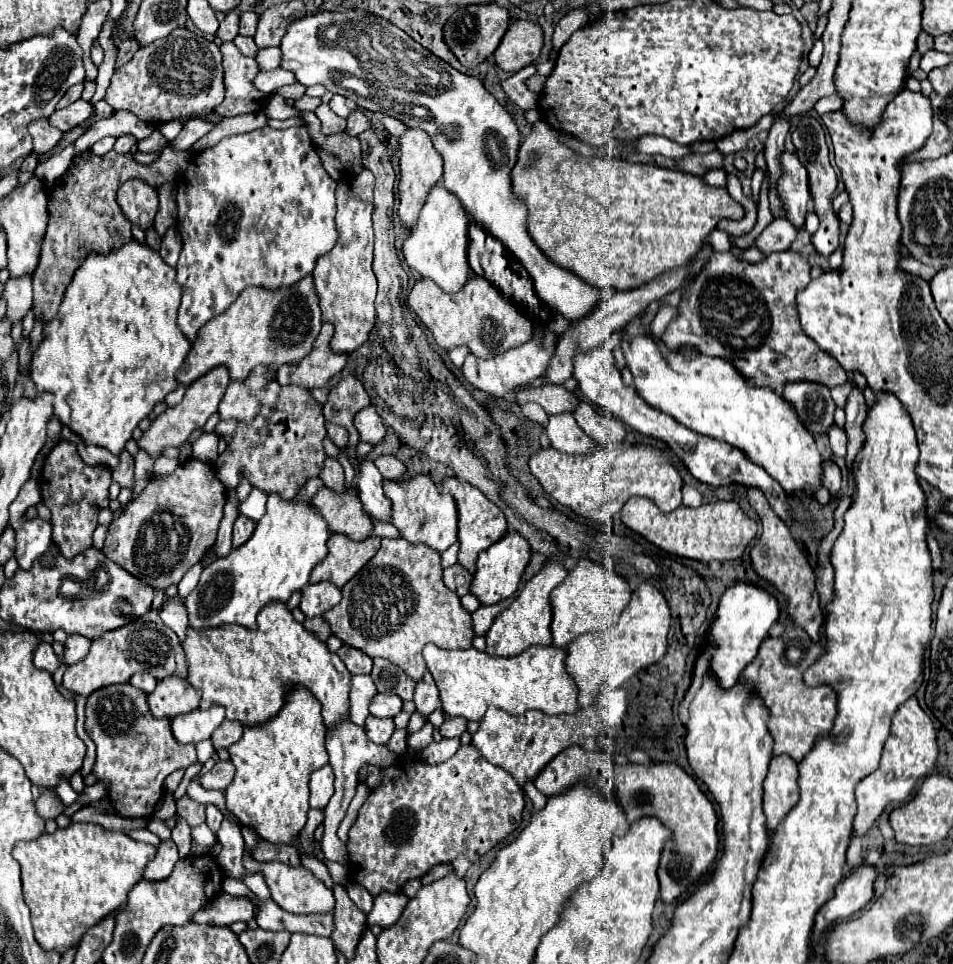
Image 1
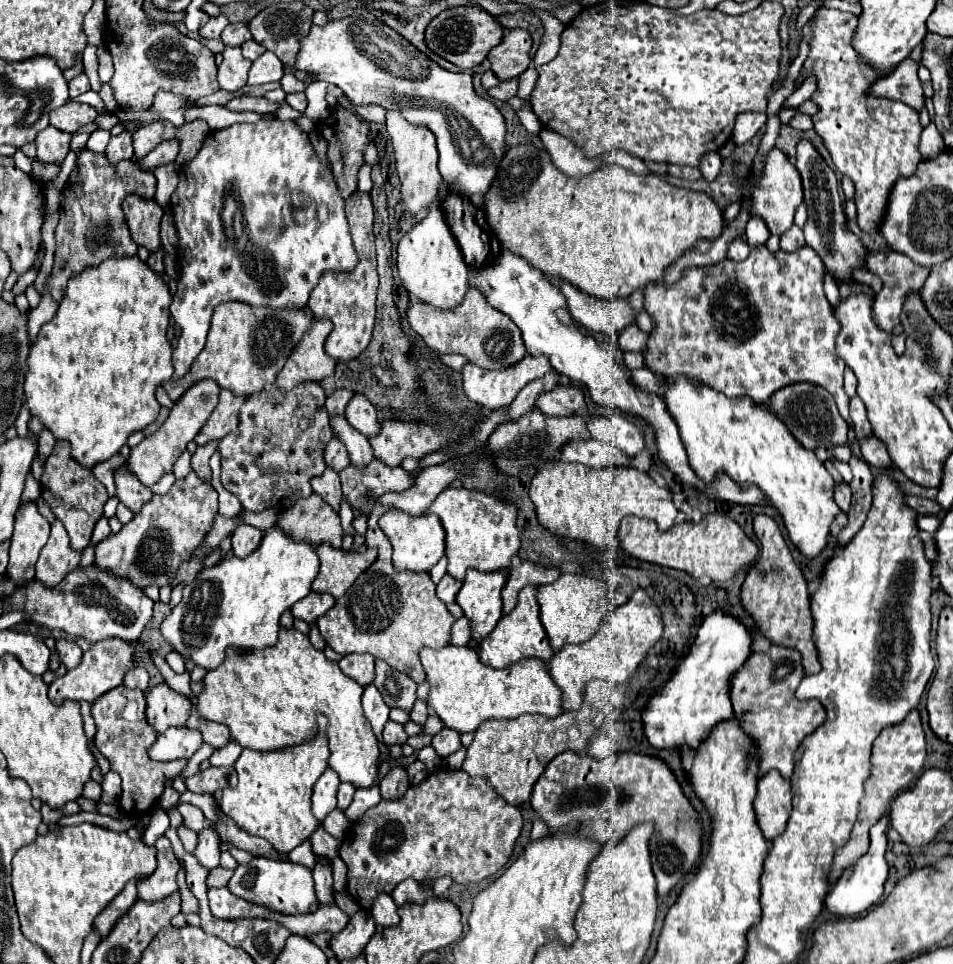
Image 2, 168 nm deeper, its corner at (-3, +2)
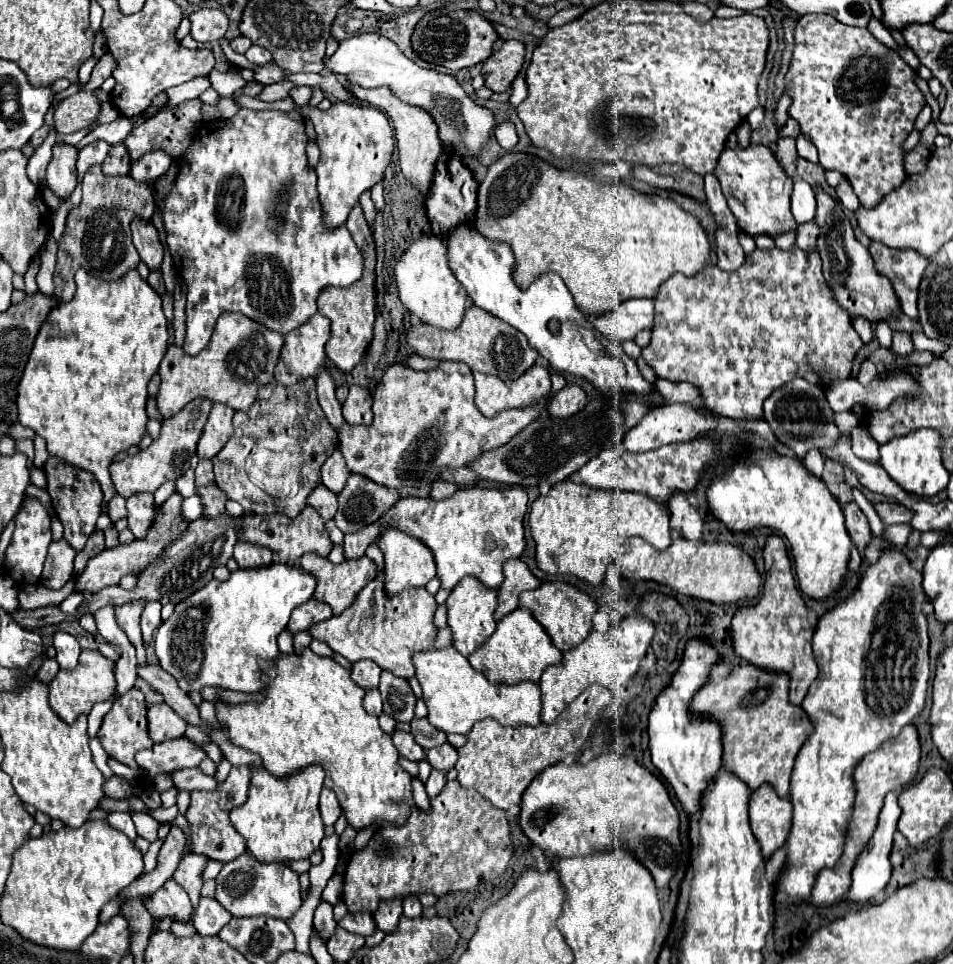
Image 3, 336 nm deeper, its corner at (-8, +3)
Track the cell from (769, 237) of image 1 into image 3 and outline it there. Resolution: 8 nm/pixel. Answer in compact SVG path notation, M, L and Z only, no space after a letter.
M813 221L797 225L797 241L795 241L795 245L801 247L801 249L815 249L817 233L819 233L819 229L817 229L817 225Z

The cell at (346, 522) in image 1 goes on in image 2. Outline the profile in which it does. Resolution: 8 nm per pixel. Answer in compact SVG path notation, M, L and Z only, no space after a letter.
M316 494L308 498L300 498L294 506L280 512L280 520L276 520L286 534L300 542L316 544L332 544L340 546L344 530L340 526L338 514Z

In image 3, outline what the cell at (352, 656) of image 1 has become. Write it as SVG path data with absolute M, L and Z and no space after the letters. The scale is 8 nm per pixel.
M357 661L353 663L351 667L351 679L363 687L363 689L369 689L369 687L377 687L379 685L379 675L381 675L381 667L373 661Z

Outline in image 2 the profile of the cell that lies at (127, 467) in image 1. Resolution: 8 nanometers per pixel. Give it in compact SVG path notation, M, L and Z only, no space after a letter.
M120 470L114 474L116 478L116 494L118 494L118 500L130 508L134 514L140 512L140 506L144 506L144 502L148 502L152 498L152 490L142 486L140 480L130 474L128 470Z

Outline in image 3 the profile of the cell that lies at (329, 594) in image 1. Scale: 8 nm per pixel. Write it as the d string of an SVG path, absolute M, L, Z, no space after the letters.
M309 599L305 601L305 605L299 605L291 619L289 619L289 631L291 633L297 633L297 631L305 631L309 629L311 625L315 625L317 621L325 621L329 619L333 613L331 613L331 607L323 601L317 601L317 599Z

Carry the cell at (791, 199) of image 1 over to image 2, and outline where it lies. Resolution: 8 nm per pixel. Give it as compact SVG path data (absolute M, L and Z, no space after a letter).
M772 148L764 158L762 176L756 184L748 184L748 178L742 180L742 200L750 200L750 216L758 216L766 222L770 234L782 236L794 224L794 212L802 204L802 180L798 170L790 164L778 148Z

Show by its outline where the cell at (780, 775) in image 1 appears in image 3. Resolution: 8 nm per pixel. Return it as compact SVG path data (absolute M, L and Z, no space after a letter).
M767 783L753 791L749 801L749 819L765 857L769 857L775 849L785 843L791 829L791 817L791 801L787 797L779 797L773 785Z

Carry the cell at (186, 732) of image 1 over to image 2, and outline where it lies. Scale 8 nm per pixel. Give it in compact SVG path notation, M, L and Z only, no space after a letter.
M168 728L158 736L156 744L148 750L148 756L158 762L168 760L190 760L192 754L200 748L202 736L190 728Z

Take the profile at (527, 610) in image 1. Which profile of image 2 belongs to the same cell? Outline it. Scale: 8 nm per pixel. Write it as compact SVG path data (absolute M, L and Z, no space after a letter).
M528 586L524 590L520 590L518 596L518 604L516 608L502 616L496 624L496 628L492 630L492 634L482 640L478 656L482 664L488 664L490 668L508 668L510 664L524 660L524 658L540 658L542 662L548 662L552 658L552 648L548 642L548 636L542 628L540 622L540 614L538 614L538 602L536 602L536 586Z

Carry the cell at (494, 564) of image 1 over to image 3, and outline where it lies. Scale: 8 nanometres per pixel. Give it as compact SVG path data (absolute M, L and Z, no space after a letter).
M465 577L453 587L447 599L447 621L453 631L453 639L455 639L453 645L459 649L459 653L469 657L493 635L497 625L495 609L497 609L497 589L485 587L475 577Z

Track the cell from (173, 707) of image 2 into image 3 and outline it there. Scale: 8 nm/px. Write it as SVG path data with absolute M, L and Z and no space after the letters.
M165 703L151 705L147 721L149 721L149 735L155 743L181 737L187 729L187 723L181 717L177 717L177 713Z

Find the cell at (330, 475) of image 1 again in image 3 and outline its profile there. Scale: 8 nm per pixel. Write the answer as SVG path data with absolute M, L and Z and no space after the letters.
M319 483L319 485L311 491L307 503L309 503L311 507L315 507L325 521L333 519L335 513L337 513L337 507L339 507L339 505L337 505L337 493L333 493L331 489L327 489L323 483Z

